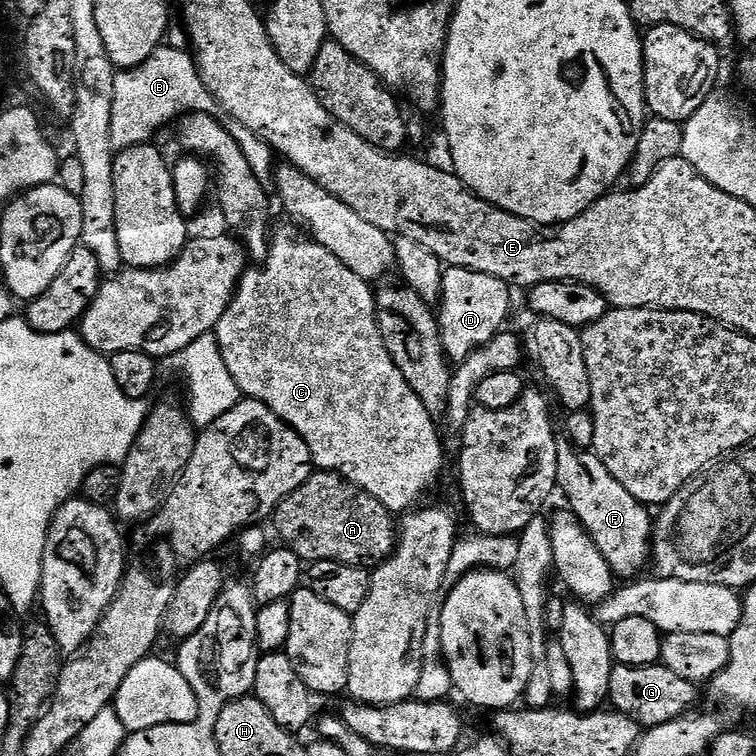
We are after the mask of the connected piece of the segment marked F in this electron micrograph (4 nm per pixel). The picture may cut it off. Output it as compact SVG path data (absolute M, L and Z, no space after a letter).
M571 442L558 443L556 487L559 495L562 494L568 499L567 507L578 517L580 525L590 534L594 546L598 546L602 558L610 566L613 577L628 576L624 578L636 578L643 573L640 571L644 567L649 567L652 533L654 531L653 513L648 513L651 511L636 500L634 494L630 494L630 490L626 490L626 486L622 486L618 482L618 478L614 478L614 474L610 474L606 470L606 466L602 466L602 462L595 452L578 450L576 445Z

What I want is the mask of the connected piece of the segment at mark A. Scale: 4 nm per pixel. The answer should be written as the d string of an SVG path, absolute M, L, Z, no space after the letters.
M313 471L312 476L306 478L306 482L302 482L302 486L298 486L298 490L294 490L294 494L287 496L276 508L275 520L276 532L284 539L281 541L305 562L342 562L346 566L374 570L392 556L396 541L399 540L398 524L393 513L378 498L374 498L357 484L350 483L337 472Z

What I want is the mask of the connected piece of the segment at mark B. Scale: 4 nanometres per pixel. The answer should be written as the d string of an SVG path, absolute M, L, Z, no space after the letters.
M167 44L136 68L117 73L111 118L111 142L115 149L133 148L149 143L154 132L177 118L192 113L215 115L219 104L200 76L193 55L186 50L172 49Z

